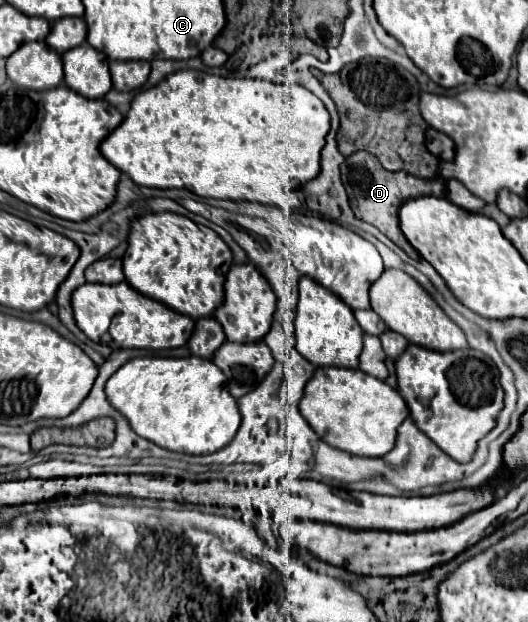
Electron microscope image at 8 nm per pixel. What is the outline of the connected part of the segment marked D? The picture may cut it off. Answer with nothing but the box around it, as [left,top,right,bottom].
[341,151,445,259]

